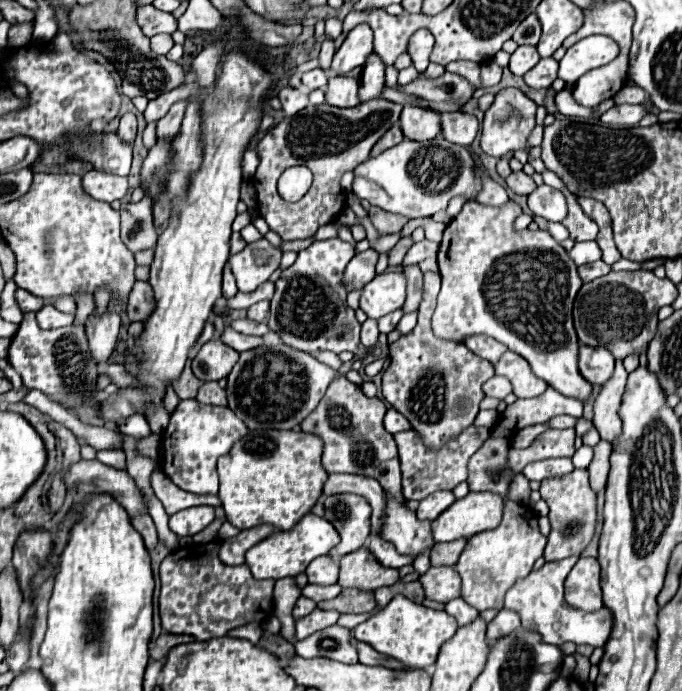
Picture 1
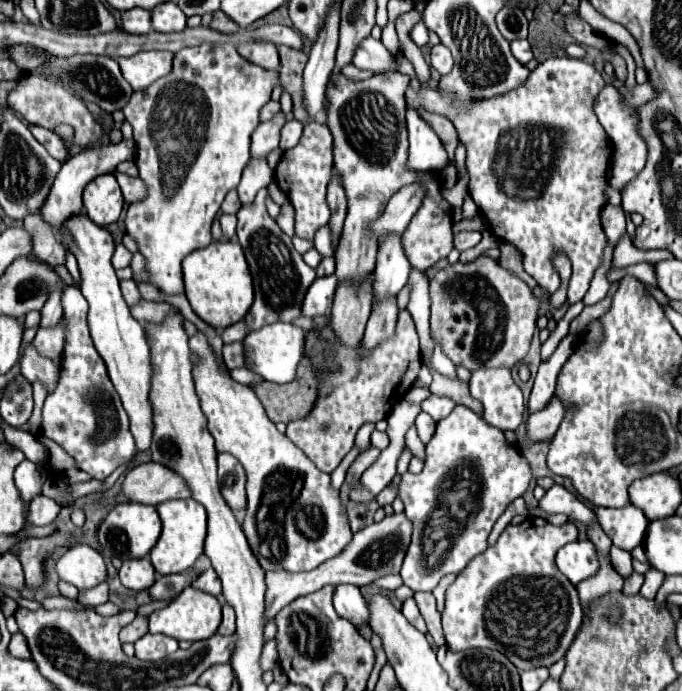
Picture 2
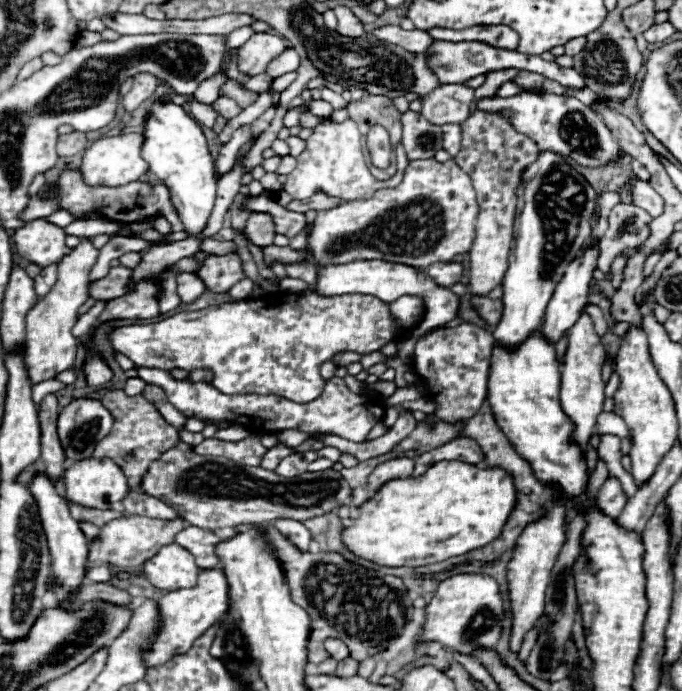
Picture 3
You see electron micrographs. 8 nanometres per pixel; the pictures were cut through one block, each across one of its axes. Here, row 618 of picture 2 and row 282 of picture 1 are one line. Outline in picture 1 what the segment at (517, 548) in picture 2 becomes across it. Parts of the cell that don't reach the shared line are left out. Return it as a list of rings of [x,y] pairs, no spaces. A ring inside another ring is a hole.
[[[466,202],[462,206],[462,210],[458,212],[458,216],[448,224],[448,228],[444,230],[444,240],[440,244],[440,250],[438,250],[438,266],[440,266],[440,274],[442,274],[442,290],[438,294],[438,306],[436,306],[436,312],[432,316],[432,330],[436,332],[436,336],[444,338],[444,340],[456,340],[456,342],[462,342],[464,336],[474,336],[474,334],[488,334],[496,340],[500,340],[502,344],[508,346],[508,350],[524,356],[530,366],[532,366],[532,372],[546,380],[548,386],[556,388],[560,394],[568,396],[568,398],[576,398],[580,402],[588,400],[590,394],[592,394],[592,384],[586,382],[582,378],[582,374],[578,372],[578,350],[580,350],[580,344],[578,344],[578,338],[576,338],[576,332],[574,332],[574,324],[572,324],[572,302],[582,286],[582,280],[576,276],[576,264],[568,258],[568,252],[556,242],[552,240],[552,236],[548,236],[548,232],[544,230],[520,230],[520,232],[514,232],[512,228],[512,222],[522,214],[520,206],[514,204],[514,202],[508,202],[504,204],[502,208],[492,208],[492,206],[482,206],[478,202]]]

